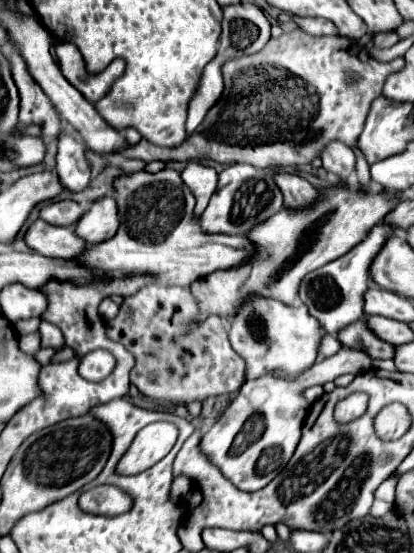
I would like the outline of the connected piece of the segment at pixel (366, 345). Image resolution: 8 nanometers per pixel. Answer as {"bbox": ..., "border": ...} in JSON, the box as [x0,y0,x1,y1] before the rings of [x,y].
{"bbox":[338,319,394,359],"border":[[[360,319],[358,323],[348,325],[346,329],[342,329],[338,333],[338,341],[342,343],[342,347],[354,347],[360,351],[366,351],[372,359],[392,359],[394,355],[394,347],[380,341]]]}

